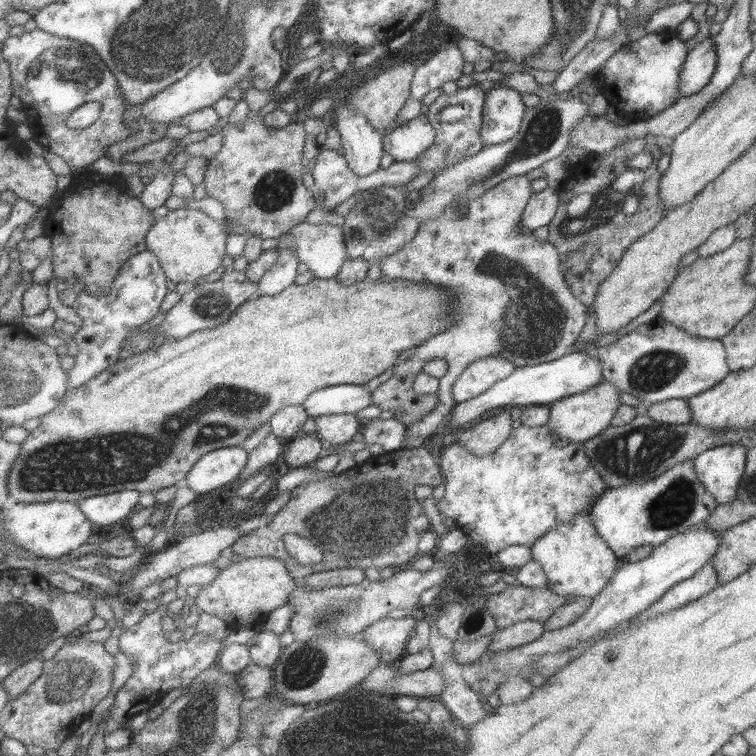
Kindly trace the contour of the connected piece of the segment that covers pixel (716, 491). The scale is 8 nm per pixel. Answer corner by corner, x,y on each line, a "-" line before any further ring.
723,443
700,452
692,459
697,481
716,504
733,502
749,450
739,444

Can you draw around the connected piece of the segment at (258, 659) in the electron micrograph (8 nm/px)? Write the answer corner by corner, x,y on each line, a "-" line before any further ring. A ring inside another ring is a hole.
264,629
258,631
246,646
251,651
253,662
263,668
274,667
284,651
281,636

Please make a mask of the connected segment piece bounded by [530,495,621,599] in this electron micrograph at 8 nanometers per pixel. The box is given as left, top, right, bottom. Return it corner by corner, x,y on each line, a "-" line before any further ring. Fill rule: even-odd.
593,497
592,502
571,520
560,522
530,546
531,559
541,566
547,579
546,587
553,594
573,594
592,599
608,584
621,562
591,524
588,510
599,497

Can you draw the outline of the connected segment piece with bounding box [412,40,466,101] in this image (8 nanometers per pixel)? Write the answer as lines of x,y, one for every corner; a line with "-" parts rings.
457,40
441,46
426,63
416,68
412,82
412,98
423,100
427,92
441,88
449,80
457,81
463,76
465,57

